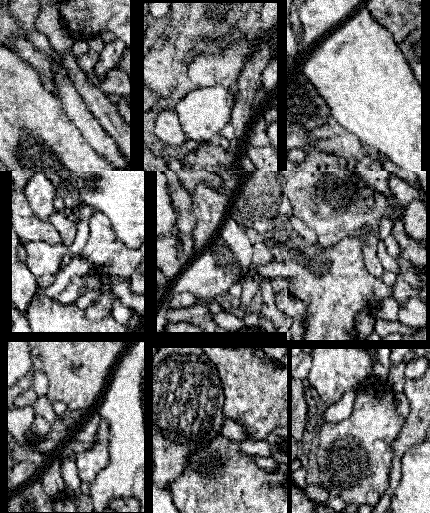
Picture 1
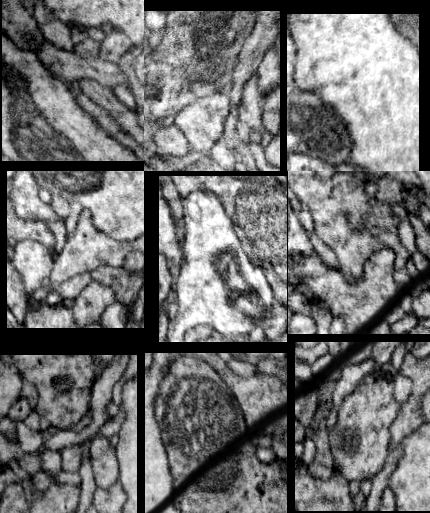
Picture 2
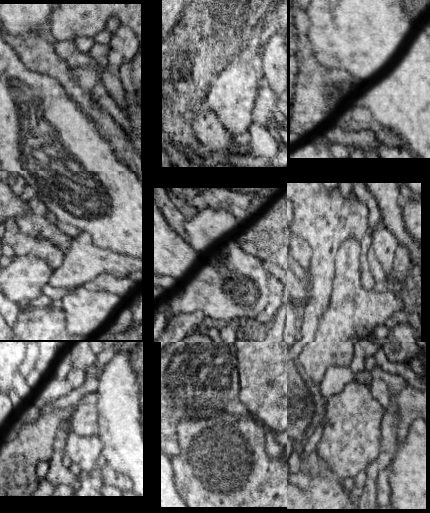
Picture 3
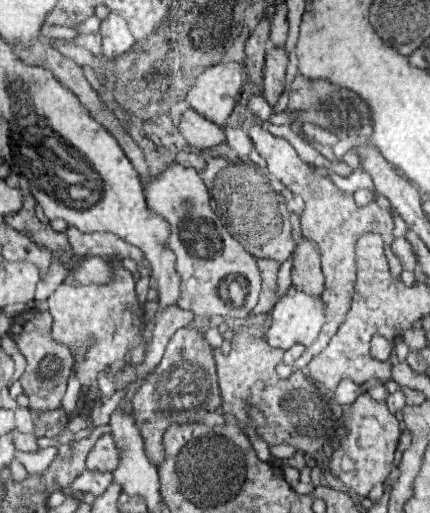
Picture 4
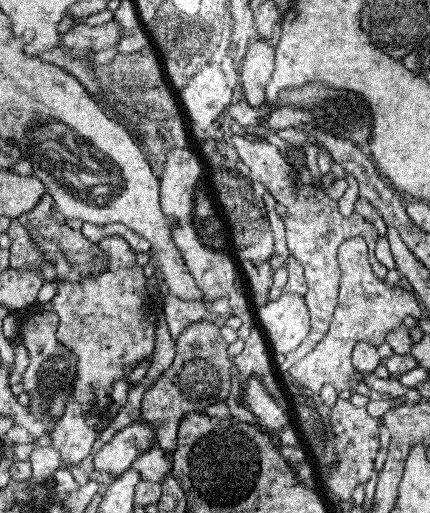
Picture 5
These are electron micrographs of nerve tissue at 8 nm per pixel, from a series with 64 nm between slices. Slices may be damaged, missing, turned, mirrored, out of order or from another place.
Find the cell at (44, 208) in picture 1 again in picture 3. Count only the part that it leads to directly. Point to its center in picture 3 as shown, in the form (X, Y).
(36, 226)

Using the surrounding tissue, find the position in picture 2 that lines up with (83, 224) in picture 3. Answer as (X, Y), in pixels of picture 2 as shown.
(79, 203)

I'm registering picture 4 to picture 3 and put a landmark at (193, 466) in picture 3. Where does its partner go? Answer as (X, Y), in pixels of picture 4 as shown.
(184, 479)

